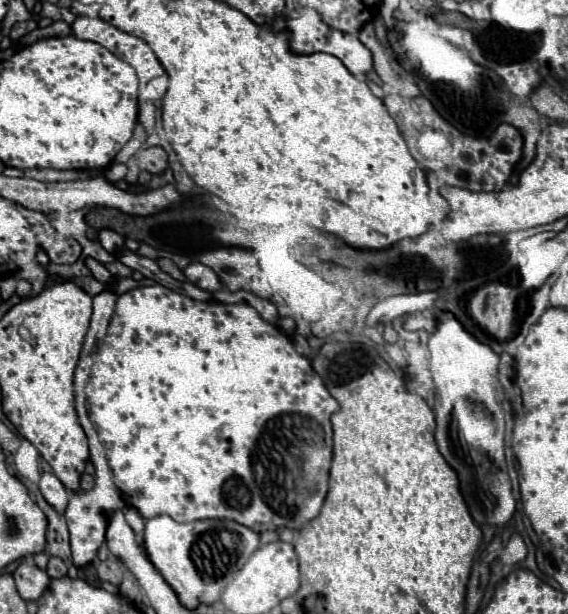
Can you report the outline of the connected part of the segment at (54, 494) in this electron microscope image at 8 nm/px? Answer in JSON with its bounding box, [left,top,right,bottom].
[39,472,67,512]

